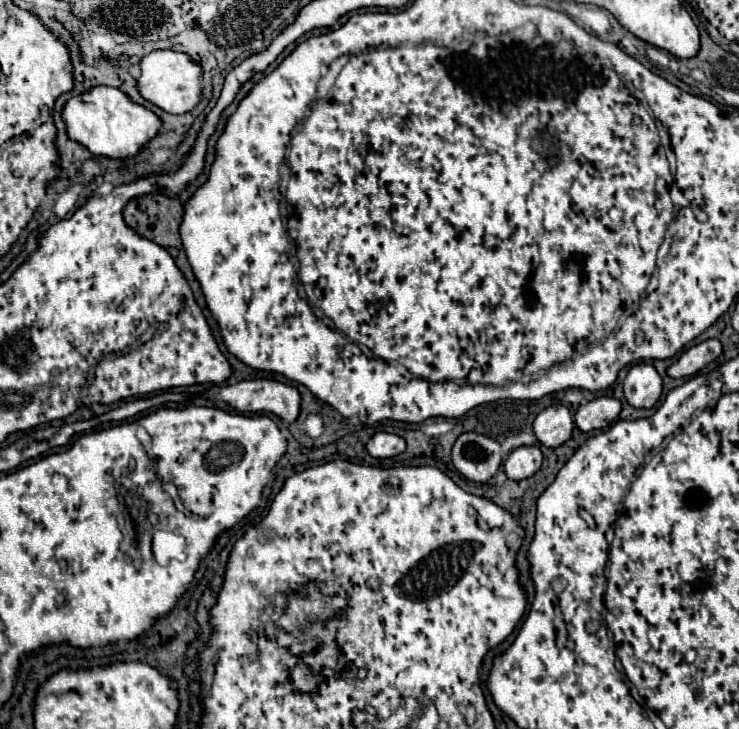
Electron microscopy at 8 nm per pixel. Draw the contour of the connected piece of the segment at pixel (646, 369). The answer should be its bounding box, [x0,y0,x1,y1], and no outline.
[625,364,663,408]

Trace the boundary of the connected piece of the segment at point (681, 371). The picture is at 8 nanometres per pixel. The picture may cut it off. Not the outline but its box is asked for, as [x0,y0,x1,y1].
[667,338,721,378]

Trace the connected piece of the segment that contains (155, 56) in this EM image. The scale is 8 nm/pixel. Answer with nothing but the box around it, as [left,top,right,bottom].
[137,50,201,114]

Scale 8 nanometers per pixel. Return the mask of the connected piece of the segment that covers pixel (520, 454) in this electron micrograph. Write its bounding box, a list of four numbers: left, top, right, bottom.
[505,446,541,480]

